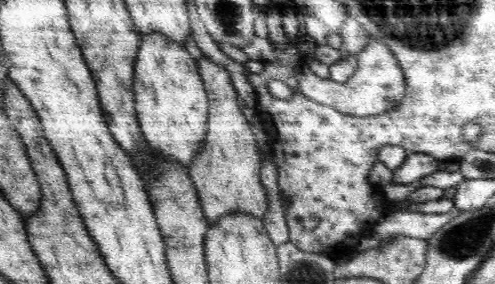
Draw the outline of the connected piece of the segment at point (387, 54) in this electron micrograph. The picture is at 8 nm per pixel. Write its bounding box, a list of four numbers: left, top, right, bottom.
[294,37,406,117]

